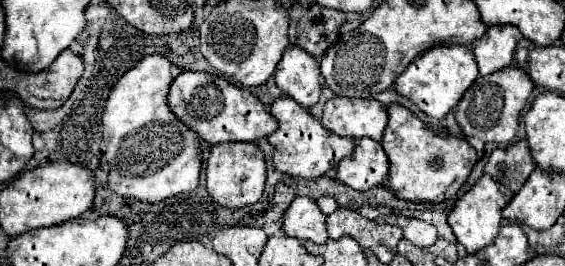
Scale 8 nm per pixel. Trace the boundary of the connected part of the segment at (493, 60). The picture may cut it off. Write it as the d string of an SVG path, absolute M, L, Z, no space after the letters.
M490 26L482 38L472 44L480 76L492 74L512 64L514 48L522 38L516 26Z

